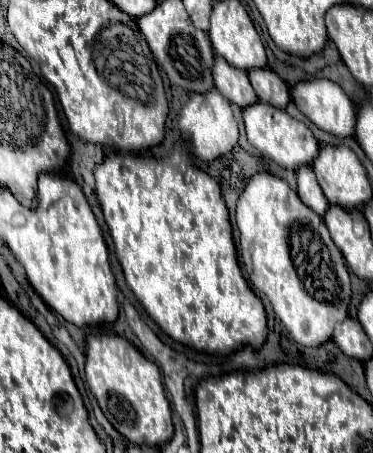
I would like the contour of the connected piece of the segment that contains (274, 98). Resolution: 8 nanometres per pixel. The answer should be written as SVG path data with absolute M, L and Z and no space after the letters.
M252 69L248 71L250 83L262 103L284 109L290 103L290 87L272 69Z

